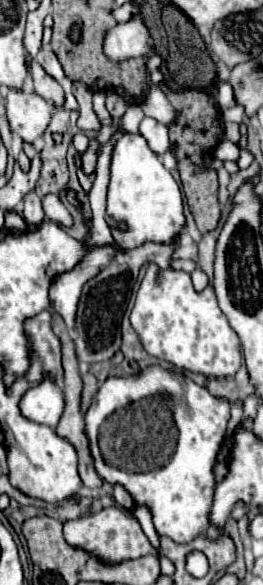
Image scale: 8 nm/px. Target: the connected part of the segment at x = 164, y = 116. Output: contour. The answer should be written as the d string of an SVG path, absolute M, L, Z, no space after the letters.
M156 70L150 76L150 94L146 94L146 98L142 100L142 110L146 116L152 116L162 124L172 126L176 112L174 112L174 106L170 104L170 100L166 98L166 94L162 92L160 82L162 82L162 74Z

